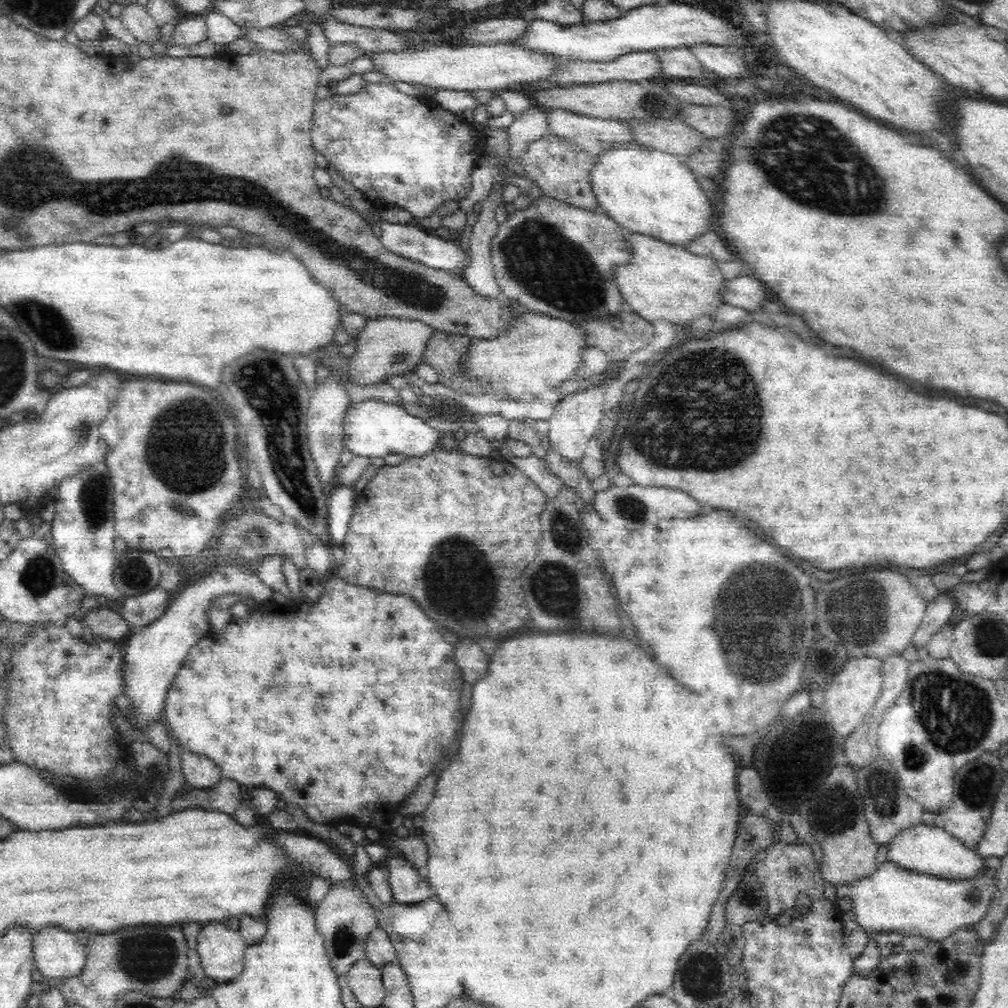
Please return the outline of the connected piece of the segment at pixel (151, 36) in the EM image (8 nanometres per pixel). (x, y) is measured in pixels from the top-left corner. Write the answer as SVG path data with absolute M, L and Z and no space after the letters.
M138 3L125 6L120 19L141 44L150 45L160 38L162 24Z

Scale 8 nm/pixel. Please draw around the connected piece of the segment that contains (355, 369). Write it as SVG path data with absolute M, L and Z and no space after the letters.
M408 318L367 319L349 362L350 381L359 385L385 382L393 376L415 372L424 363L424 353L438 329Z

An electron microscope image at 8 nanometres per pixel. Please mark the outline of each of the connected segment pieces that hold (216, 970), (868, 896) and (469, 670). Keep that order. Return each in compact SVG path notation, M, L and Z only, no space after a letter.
M210 922L201 925L195 949L202 972L221 983L240 974L246 947L239 930L226 927L225 922Z
M890 863L878 865L872 877L859 880L850 888L853 912L858 924L873 932L900 932L904 937L918 936L926 942L938 943L952 938L956 932L972 930L985 919L995 896L1001 889L1001 872L980 867L968 878L942 878L918 875Z
M462 640L456 644L455 653L465 682L473 686L473 684L488 678L490 658L482 651L480 645L472 641Z

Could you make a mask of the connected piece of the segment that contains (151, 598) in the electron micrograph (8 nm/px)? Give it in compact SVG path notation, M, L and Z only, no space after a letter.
M161 588L144 596L128 597L118 606L119 613L128 622L129 633L141 633L157 621L170 606L168 594Z

